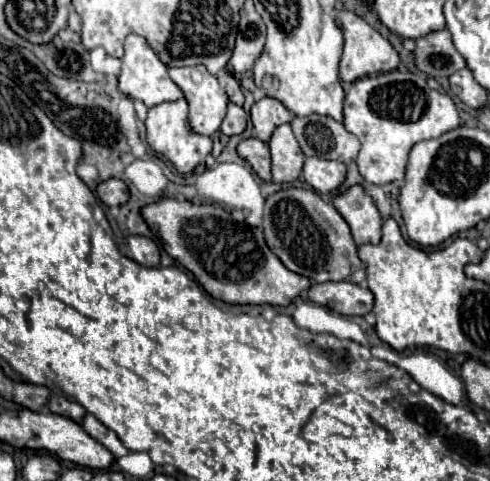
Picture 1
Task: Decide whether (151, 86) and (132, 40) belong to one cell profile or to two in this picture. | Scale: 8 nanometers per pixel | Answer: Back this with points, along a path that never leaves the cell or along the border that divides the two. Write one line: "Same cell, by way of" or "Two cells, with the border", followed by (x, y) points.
Same cell, by way of (146, 77), (139, 61)

